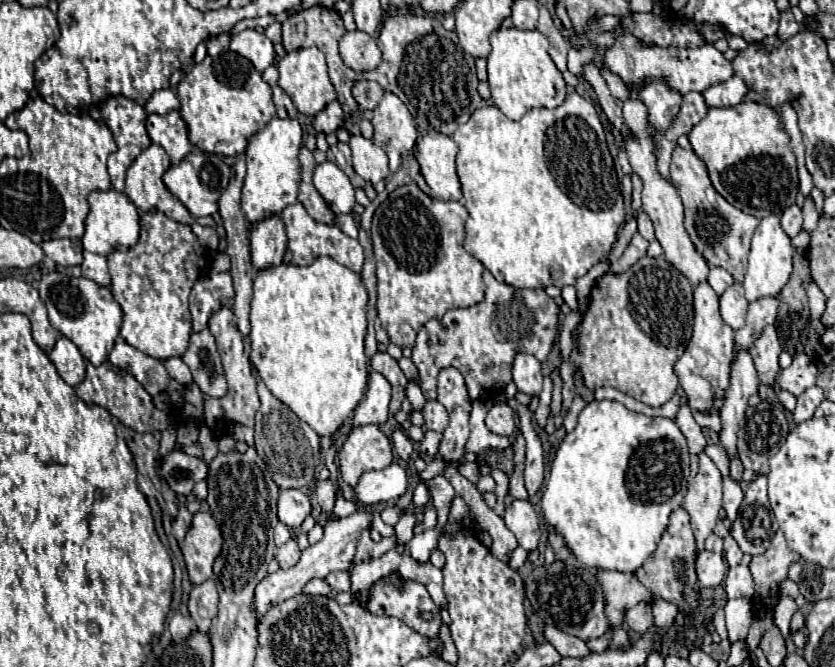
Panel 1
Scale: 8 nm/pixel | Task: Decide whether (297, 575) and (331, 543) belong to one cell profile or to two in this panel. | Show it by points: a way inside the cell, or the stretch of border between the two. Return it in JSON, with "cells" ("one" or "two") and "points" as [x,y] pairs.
{"cells":"one","points":[[297,571]]}

